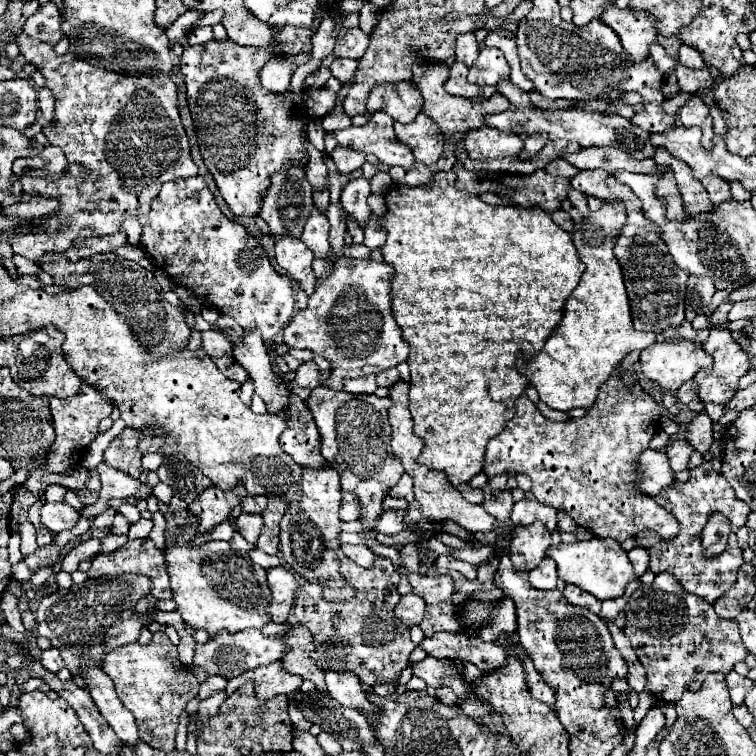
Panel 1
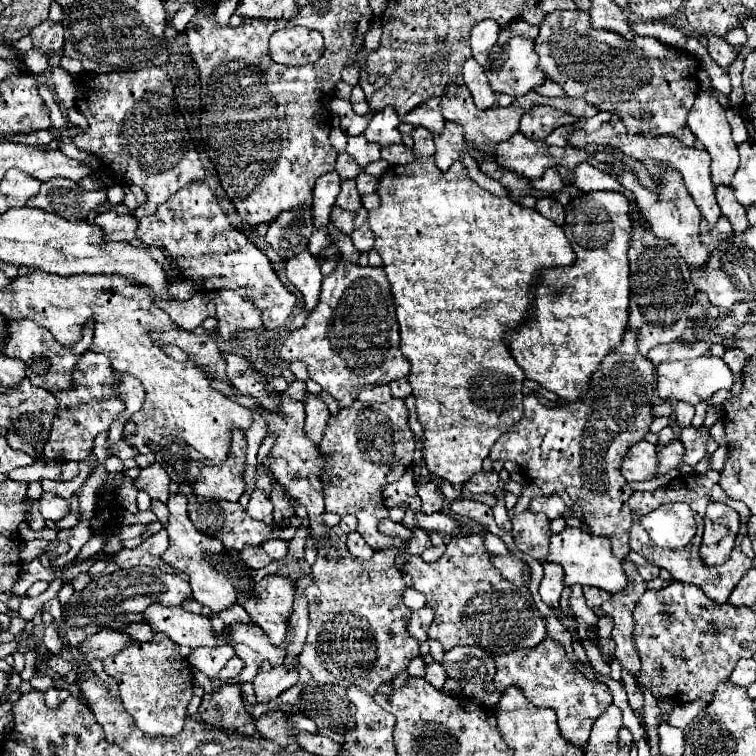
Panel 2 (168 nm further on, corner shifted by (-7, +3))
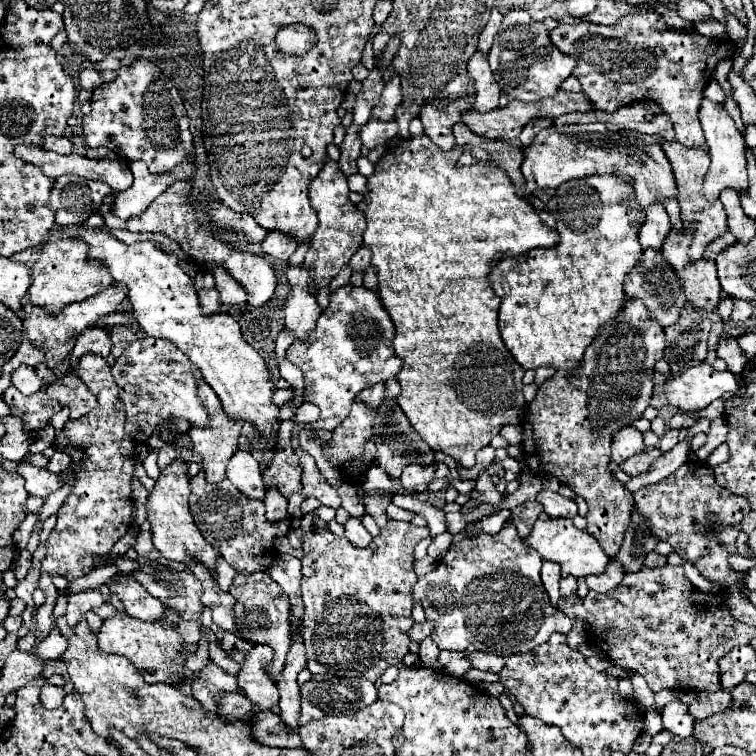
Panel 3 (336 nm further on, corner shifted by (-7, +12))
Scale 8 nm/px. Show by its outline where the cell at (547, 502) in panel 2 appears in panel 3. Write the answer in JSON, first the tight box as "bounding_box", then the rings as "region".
{"bounding_box":[537,490,577,518],"region":[[[541,490],[537,500],[545,506],[545,512],[549,518],[575,518],[577,516],[577,504],[571,498],[565,498],[557,492]]]}

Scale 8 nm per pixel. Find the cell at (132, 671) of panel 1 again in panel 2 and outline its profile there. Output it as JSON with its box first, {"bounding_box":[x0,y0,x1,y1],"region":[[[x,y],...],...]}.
{"bounding_box":[103,633,193,737],"region":[[[155,633],[147,643],[135,643],[131,649],[103,661],[105,673],[119,685],[123,707],[133,715],[135,725],[149,737],[175,737],[183,729],[185,709],[193,697],[193,669],[181,655],[181,647],[175,645],[165,633]]]}

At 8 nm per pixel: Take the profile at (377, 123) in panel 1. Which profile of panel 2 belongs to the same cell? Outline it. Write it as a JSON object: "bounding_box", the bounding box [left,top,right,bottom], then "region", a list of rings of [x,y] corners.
{"bounding_box":[363,107,403,147],"region":[[[385,107],[383,111],[379,111],[371,117],[363,135],[365,135],[367,141],[373,141],[381,147],[399,145],[399,143],[403,143],[401,133],[399,133],[399,123],[401,121],[399,121],[399,115],[395,113],[395,109]]]}

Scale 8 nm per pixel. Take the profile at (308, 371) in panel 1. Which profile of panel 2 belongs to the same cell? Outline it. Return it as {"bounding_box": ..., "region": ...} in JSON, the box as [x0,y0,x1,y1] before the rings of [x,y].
{"bounding_box":[303,393,329,445],"region":[[[309,393],[305,395],[303,399],[303,405],[305,405],[305,413],[307,413],[307,435],[313,437],[313,441],[319,445],[321,441],[321,433],[323,433],[323,425],[329,417],[329,411],[327,411],[327,405],[325,401],[321,399],[321,395],[317,393]]]}

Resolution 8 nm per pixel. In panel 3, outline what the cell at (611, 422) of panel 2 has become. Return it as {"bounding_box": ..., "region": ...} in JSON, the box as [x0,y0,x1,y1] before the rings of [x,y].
{"bounding_box":[521,296,665,558],"region":[[[627,296],[627,298],[625,298],[623,312],[619,312],[619,316],[615,316],[615,318],[609,320],[605,326],[601,326],[601,328],[599,328],[599,334],[595,336],[595,340],[587,346],[587,350],[585,350],[585,354],[583,354],[581,366],[579,366],[575,372],[561,372],[561,370],[557,370],[549,380],[545,380],[545,382],[539,386],[539,390],[537,390],[533,402],[527,406],[527,414],[525,414],[525,420],[523,420],[523,440],[521,444],[523,444],[523,448],[529,450],[529,452],[523,453],[524,460],[527,460],[529,470],[531,470],[533,474],[543,474],[543,472],[553,474],[561,484],[569,486],[577,496],[585,498],[585,502],[587,502],[587,506],[589,506],[589,512],[587,512],[587,516],[585,516],[585,518],[587,518],[587,532],[589,532],[593,538],[599,540],[603,552],[605,552],[609,558],[615,558],[615,556],[617,556],[619,546],[621,546],[621,540],[623,540],[623,532],[625,532],[625,528],[627,528],[627,520],[629,520],[629,516],[631,516],[631,492],[625,490],[623,484],[621,484],[619,480],[615,480],[615,476],[613,476],[611,470],[607,468],[607,464],[611,462],[611,456],[609,456],[609,454],[611,454],[611,436],[613,436],[615,432],[619,432],[621,428],[631,426],[631,422],[637,420],[637,418],[641,418],[643,410],[649,406],[651,390],[653,390],[653,366],[655,366],[657,360],[663,358],[663,350],[665,350],[665,334],[663,334],[663,328],[659,326],[659,322],[655,322],[655,320],[651,318],[649,310],[645,308],[645,304],[643,304],[641,300],[635,300],[635,298],[629,298],[629,296]]]}

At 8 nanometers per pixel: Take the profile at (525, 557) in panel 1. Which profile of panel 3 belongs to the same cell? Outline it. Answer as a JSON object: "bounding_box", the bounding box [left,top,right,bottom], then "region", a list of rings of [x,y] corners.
{"bounding_box":[511,502,543,538],"region":[[[525,502],[511,510],[511,520],[521,538],[527,538],[531,534],[533,524],[541,512],[543,512],[543,504],[539,504],[539,502]]]}

